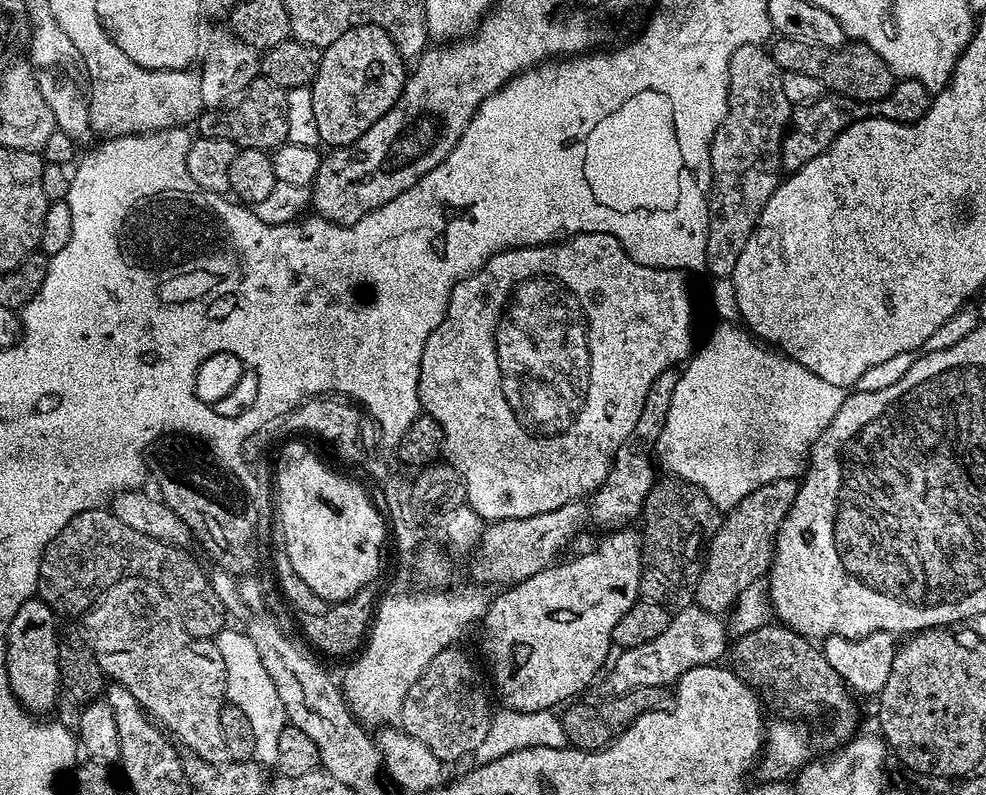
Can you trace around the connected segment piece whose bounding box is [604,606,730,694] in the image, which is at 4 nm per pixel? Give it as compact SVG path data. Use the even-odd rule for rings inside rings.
M695 606L681 608L669 619L666 630L662 630L658 638L642 646L623 649L620 657L611 661L607 669L608 681L604 684L605 693L619 694L635 688L663 689L664 684L675 685L680 676L686 674L686 670L694 670L703 664L716 664L719 656L723 652L725 655L729 648L728 629L717 613Z

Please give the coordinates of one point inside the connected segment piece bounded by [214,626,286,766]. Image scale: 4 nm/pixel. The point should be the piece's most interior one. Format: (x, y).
(247, 684)

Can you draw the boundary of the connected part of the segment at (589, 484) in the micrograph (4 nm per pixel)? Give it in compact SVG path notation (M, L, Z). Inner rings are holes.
M582 232L578 236L570 236L559 242L537 244L531 248L510 248L500 252L497 256L491 256L473 276L460 280L452 291L448 300L448 309L444 315L444 321L436 327L434 334L426 338L426 346L422 350L422 362L420 363L420 407L427 415L434 417L444 431L444 450L447 463L456 469L456 473L462 478L464 489L468 495L466 504L471 508L481 521L510 520L512 518L530 518L534 514L546 514L546 510L558 510L558 506L566 506L566 502L579 500L589 494L603 483L608 472L611 471L616 451L627 443L632 436L634 426L638 426L638 418L642 414L642 402L646 402L646 393L658 374L662 374L667 368L676 368L687 361L693 351L692 344L692 300L688 297L688 284L685 273L675 268L648 268L645 264L637 264L634 258L628 256L628 251L621 246L618 238L614 238L605 232Z

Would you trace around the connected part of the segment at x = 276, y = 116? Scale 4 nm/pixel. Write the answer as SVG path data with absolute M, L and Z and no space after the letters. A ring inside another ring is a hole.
M267 82L253 83L227 106L205 107L194 121L194 127L197 128L195 131L206 138L222 138L225 142L234 142L238 150L242 148L275 150L288 139L285 99L285 89Z

